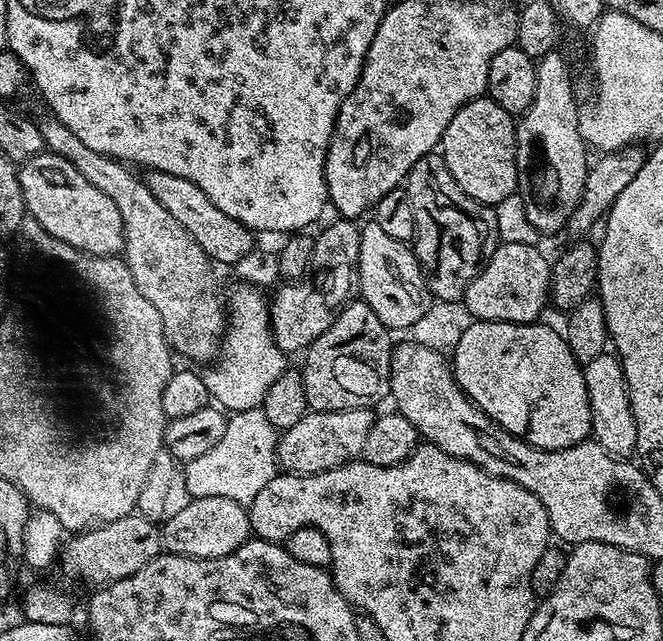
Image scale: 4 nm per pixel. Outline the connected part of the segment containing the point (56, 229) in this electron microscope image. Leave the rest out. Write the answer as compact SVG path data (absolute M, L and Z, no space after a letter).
M45 150L23 161L18 171L27 215L42 230L91 256L120 256L123 253L122 218L114 202L110 202L98 186L93 186L75 168L74 162L66 162L66 158Z

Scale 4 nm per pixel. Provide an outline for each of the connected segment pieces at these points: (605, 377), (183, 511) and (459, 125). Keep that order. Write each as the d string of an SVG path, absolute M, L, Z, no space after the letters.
M606 350L598 354L598 358L583 365L583 369L592 419L591 439L596 440L598 446L606 450L606 454L617 458L631 457L636 452L638 426L634 426L634 410L630 406L630 394L619 356Z
M192 498L162 524L165 553L186 558L222 558L234 554L253 535L248 509L234 498Z
M481 98L462 106L462 110L458 110L458 114L454 114L454 118L450 118L450 126L446 126L446 134L440 139L438 148L454 182L458 182L458 186L462 186L462 190L466 190L466 194L470 194L470 198L489 206L498 206L506 198L517 195L516 120L513 113L502 110L502 106L498 106L498 102Z

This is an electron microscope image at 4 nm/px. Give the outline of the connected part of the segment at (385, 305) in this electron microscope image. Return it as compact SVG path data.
M368 222L368 225L365 223L360 229L358 296L370 306L370 310L374 310L374 314L378 314L378 318L382 318L389 330L411 329L412 324L418 322L418 318L422 318L422 314L426 314L426 310L434 303L434 297L428 291L415 251L405 241L390 238L390 234L386 234L386 230L382 230L382 226L375 222Z

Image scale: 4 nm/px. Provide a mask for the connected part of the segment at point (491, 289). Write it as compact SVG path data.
M522 242L497 244L494 254L484 263L484 269L474 278L474 282L470 282L470 286L464 292L462 302L470 310L473 321L493 320L511 324L530 324L541 319L540 311L543 310L544 304L546 308L550 300L552 269L550 260L547 260L538 249L536 244L523 244Z

